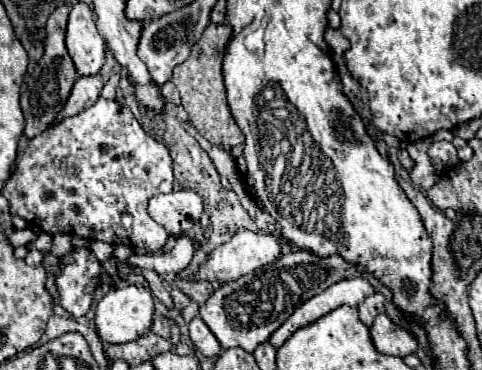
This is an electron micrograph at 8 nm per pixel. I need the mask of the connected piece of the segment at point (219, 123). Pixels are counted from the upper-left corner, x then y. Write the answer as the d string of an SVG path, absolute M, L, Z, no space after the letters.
M210 24L204 30L202 38L192 46L190 56L182 64L178 64L172 74L172 82L180 92L182 106L190 114L190 124L196 126L196 130L212 144L220 144L224 148L232 148L244 142L244 134L230 114L226 102L226 88L222 80L222 58L230 36L232 28L228 24Z

